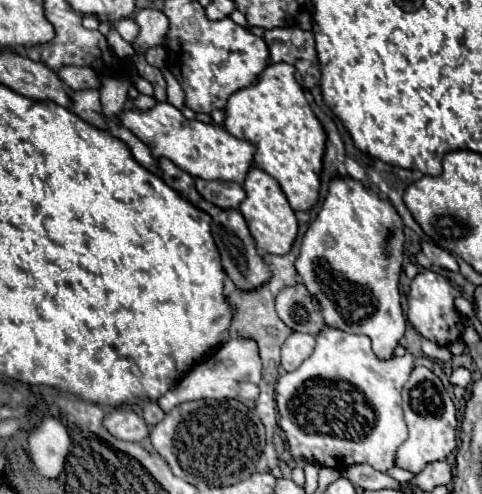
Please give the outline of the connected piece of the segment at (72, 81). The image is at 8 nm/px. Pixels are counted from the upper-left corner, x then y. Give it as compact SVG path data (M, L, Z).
M63 67L57 75L73 91L99 89L99 77L91 67Z

